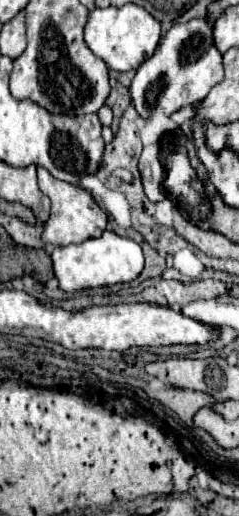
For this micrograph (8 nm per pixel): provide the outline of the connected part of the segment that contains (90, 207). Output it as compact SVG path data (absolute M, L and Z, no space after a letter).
M37 167L37 175L41 191L51 199L51 217L43 225L43 241L47 245L61 247L71 243L83 243L91 237L101 237L101 233L107 229L107 213L101 211L101 207L93 201L89 191L77 185L69 185L65 181L57 181L47 169L41 167Z

